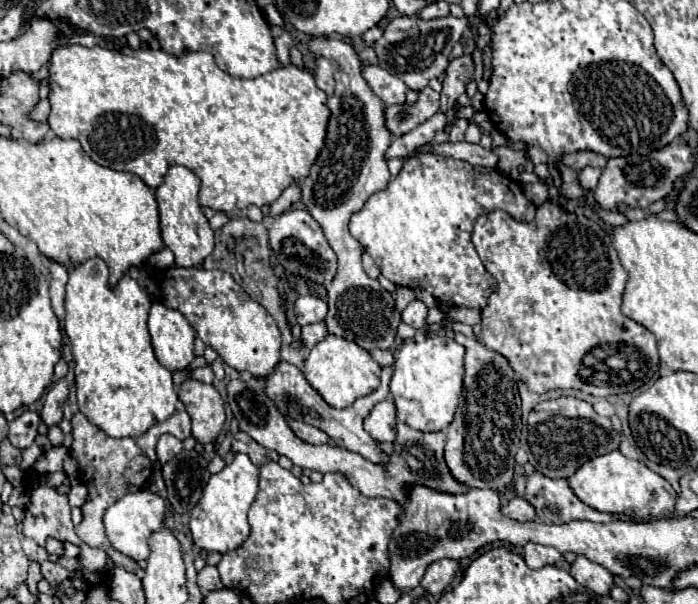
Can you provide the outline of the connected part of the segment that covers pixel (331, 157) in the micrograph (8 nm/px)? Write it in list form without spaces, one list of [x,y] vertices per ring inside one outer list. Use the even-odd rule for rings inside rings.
[[[312,38],[310,50],[314,54],[324,56],[324,58],[328,56],[334,62],[334,68],[336,68],[336,90],[334,90],[332,98],[328,98],[328,108],[330,108],[332,116],[330,116],[330,122],[328,122],[326,146],[320,152],[316,164],[312,166],[310,176],[302,182],[302,204],[306,206],[310,216],[322,226],[328,244],[332,246],[332,250],[338,256],[338,270],[336,270],[334,280],[328,286],[328,306],[330,306],[330,310],[328,310],[328,316],[326,316],[326,326],[328,326],[330,334],[352,340],[368,352],[372,352],[376,348],[388,350],[388,348],[392,348],[394,338],[396,338],[396,330],[398,330],[398,324],[400,324],[400,312],[394,306],[392,294],[384,292],[384,288],[378,284],[378,280],[368,278],[366,272],[362,270],[362,264],[360,264],[362,246],[348,232],[348,222],[350,222],[354,212],[360,212],[364,208],[366,200],[374,192],[384,190],[384,186],[390,182],[390,172],[388,172],[384,154],[390,146],[392,134],[386,128],[384,104],[380,102],[380,98],[376,98],[376,94],[370,90],[368,82],[362,78],[362,64],[360,64],[356,50],[350,44],[346,44],[342,40],[332,40],[332,38]]]

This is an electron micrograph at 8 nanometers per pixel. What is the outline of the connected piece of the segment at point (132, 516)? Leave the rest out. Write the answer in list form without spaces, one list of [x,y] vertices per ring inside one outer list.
[[[138,490],[122,496],[104,514],[104,526],[112,546],[136,562],[146,560],[150,554],[148,538],[152,532],[158,532],[162,528],[164,512],[166,512],[166,502],[158,494],[152,494],[148,490]]]

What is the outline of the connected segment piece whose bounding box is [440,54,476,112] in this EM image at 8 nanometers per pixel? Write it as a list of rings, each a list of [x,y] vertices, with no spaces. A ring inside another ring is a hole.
[[[462,54],[458,58],[454,58],[448,68],[446,68],[446,78],[444,78],[444,88],[440,92],[440,100],[442,100],[442,110],[450,110],[452,104],[456,102],[456,98],[460,94],[466,92],[466,84],[474,80],[474,60],[470,54]]]

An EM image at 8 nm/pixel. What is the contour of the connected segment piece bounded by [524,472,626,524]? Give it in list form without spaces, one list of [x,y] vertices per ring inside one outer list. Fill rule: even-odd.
[[[540,472],[526,478],[524,498],[536,508],[542,522],[564,524],[570,520],[592,520],[592,522],[612,522],[626,520],[626,516],[600,514],[580,502],[566,480],[554,480]]]

